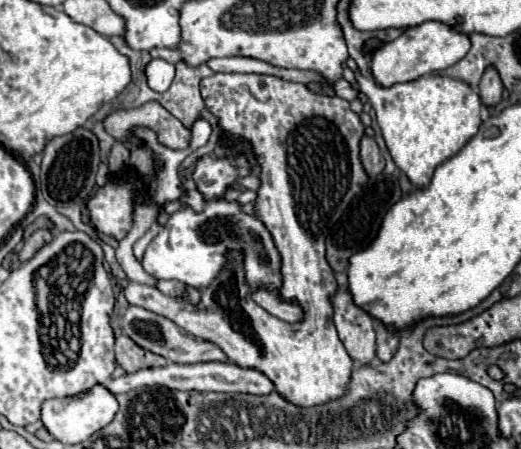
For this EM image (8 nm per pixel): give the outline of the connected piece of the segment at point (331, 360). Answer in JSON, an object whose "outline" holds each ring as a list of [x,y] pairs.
{"outline":[[[216,74],[202,80],[202,98],[208,110],[218,118],[218,124],[224,132],[232,134],[234,140],[246,140],[252,144],[252,150],[262,166],[262,186],[258,190],[256,200],[256,216],[266,224],[272,232],[278,252],[282,256],[282,298],[296,300],[304,308],[304,320],[298,324],[288,324],[284,320],[274,318],[266,310],[262,310],[250,298],[250,288],[244,280],[242,270],[242,254],[228,252],[228,266],[220,272],[212,286],[202,290],[200,306],[178,304],[174,298],[160,294],[160,290],[152,286],[144,286],[138,282],[130,282],[124,288],[124,296],[128,304],[146,308],[150,312],[162,314],[176,322],[182,330],[196,338],[204,338],[216,342],[232,362],[238,366],[248,366],[260,370],[270,378],[274,390],[294,406],[320,406],[324,402],[332,402],[342,398],[348,390],[350,374],[352,374],[352,358],[348,356],[344,344],[338,338],[338,332],[332,322],[332,304],[330,298],[338,290],[334,280],[334,270],[326,262],[326,234],[328,226],[336,224],[350,204],[350,200],[360,192],[366,184],[368,176],[362,168],[358,156],[358,144],[364,136],[364,126],[356,112],[350,110],[350,102],[344,98],[330,98],[322,94],[310,92],[304,84],[294,84],[280,80],[276,76],[264,74]]]}

